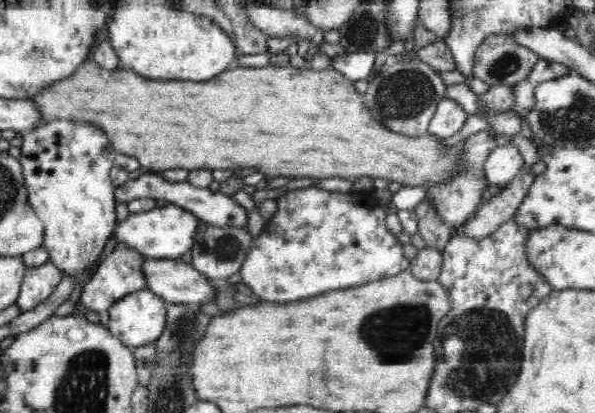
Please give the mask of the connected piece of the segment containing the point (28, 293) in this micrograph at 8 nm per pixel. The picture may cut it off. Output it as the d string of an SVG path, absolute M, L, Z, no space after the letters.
M53 262L41 266L28 266L16 304L27 312L43 303L57 287L63 274Z

